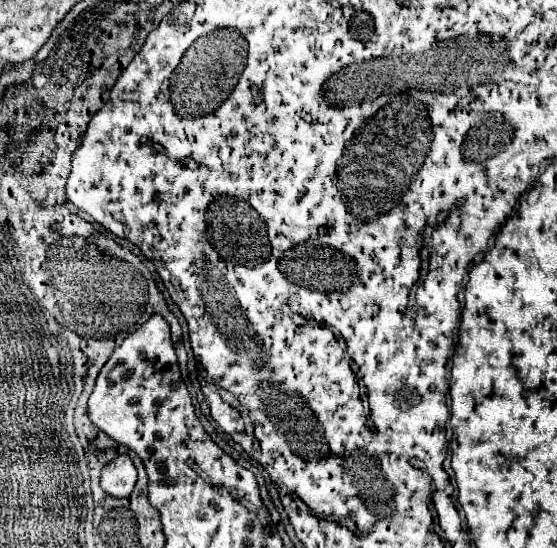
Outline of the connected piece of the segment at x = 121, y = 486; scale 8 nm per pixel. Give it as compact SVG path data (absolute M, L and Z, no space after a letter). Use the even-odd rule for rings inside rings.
M120 454L120 458L116 456L114 462L108 462L102 470L102 480L100 480L102 490L116 498L128 496L136 484L128 482L128 478L132 478L132 466L124 466L124 458L128 458L128 454ZM112 466L120 466L120 470L112 470ZM124 474L128 474L128 478L124 478Z

